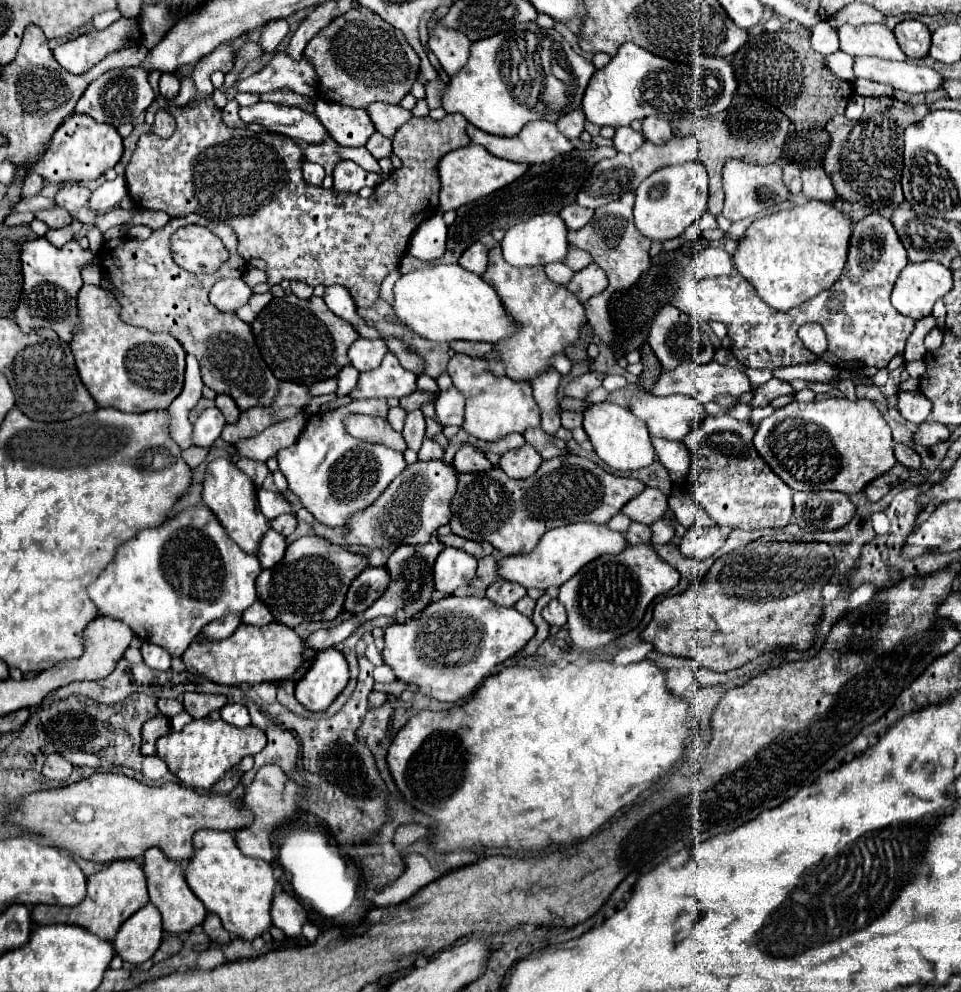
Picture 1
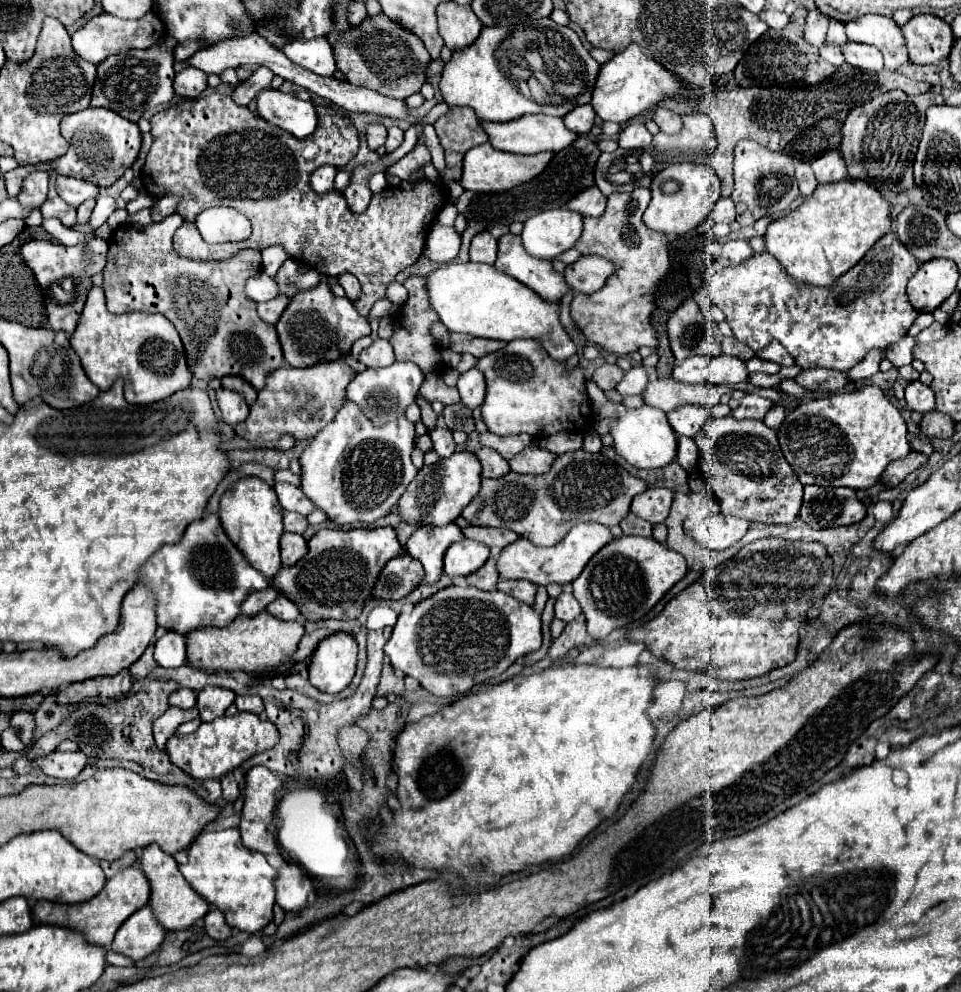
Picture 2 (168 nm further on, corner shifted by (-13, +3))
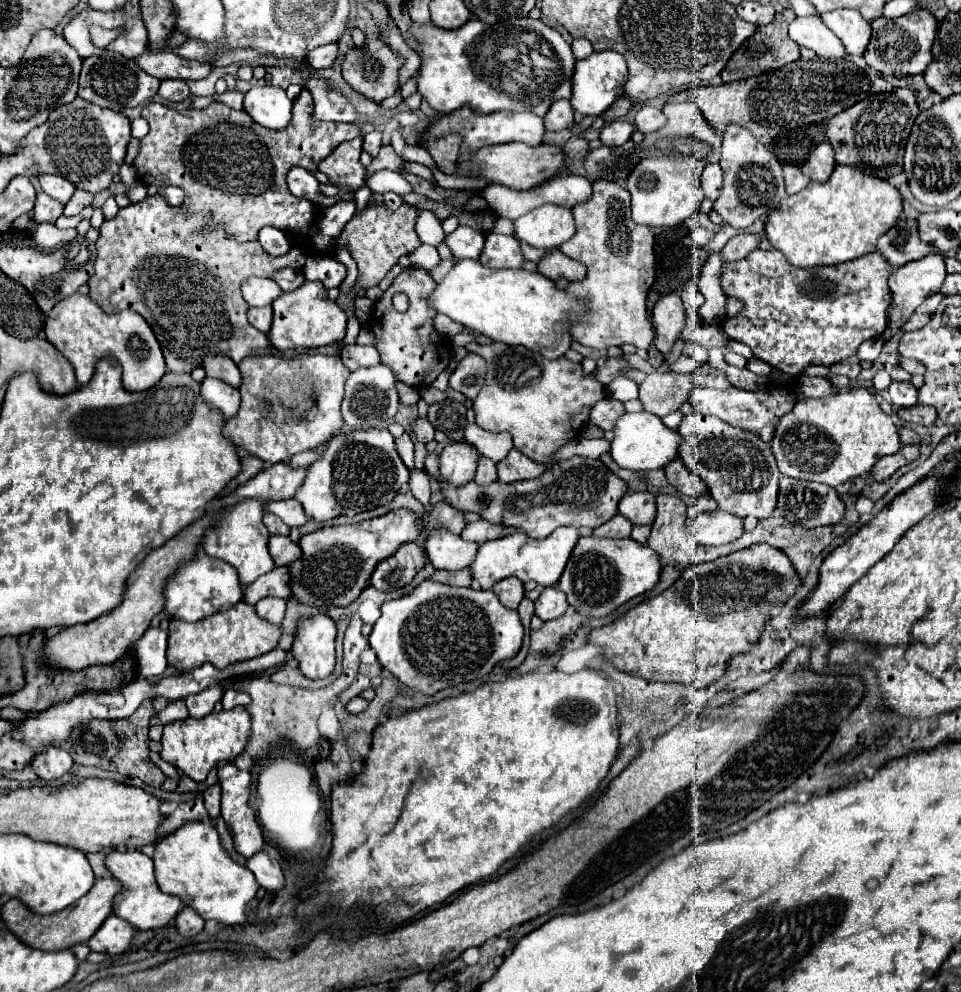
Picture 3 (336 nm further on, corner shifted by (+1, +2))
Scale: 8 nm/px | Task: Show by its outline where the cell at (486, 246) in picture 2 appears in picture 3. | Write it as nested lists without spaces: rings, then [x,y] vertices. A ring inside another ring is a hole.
[[[458,226],[452,234],[446,236],[446,246],[458,260],[464,260],[464,258],[478,260],[484,248],[484,234],[470,226]]]

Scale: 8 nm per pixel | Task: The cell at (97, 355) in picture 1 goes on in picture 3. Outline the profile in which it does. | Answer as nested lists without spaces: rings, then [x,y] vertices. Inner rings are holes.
[[[72,294],[60,300],[46,316],[44,334],[48,342],[52,342],[70,360],[70,364],[76,370],[76,380],[80,386],[90,382],[94,374],[94,366],[102,356],[116,356],[116,360],[124,368],[124,376],[122,376],[124,388],[130,392],[142,392],[152,388],[158,382],[158,378],[164,376],[166,372],[160,344],[148,322],[134,310],[104,314],[100,306],[92,302],[90,296]]]

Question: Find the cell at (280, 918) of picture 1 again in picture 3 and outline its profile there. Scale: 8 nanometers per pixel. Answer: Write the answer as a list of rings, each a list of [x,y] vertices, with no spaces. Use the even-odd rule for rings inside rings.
[[[256,852],[254,856],[250,856],[246,866],[252,870],[258,884],[268,892],[274,892],[284,886],[284,874],[282,874],[280,862],[268,858],[264,852]]]

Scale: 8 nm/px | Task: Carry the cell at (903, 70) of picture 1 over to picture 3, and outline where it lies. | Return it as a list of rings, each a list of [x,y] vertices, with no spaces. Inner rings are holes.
[[[806,16],[806,18],[794,18],[790,22],[790,38],[806,48],[812,48],[816,54],[826,58],[842,58],[844,46],[840,46],[840,40],[832,34],[828,26],[824,26],[820,16]]]

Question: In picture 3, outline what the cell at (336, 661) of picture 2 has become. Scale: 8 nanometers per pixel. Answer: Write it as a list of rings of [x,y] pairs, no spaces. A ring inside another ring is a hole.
[[[316,614],[298,620],[290,652],[308,678],[326,678],[334,670],[334,638],[336,624],[330,616]]]

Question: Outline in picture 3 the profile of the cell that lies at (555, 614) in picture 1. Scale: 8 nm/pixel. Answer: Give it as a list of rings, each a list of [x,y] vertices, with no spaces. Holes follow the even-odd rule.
[[[556,586],[544,588],[534,604],[536,604],[536,614],[538,614],[544,622],[546,622],[546,620],[560,618],[560,616],[568,610],[566,594],[560,592]]]

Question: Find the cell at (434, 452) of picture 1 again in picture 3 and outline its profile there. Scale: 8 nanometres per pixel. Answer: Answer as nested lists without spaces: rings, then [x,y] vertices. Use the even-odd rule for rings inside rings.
[[[418,416],[418,418],[410,424],[410,428],[412,428],[412,432],[416,434],[416,438],[418,438],[422,444],[434,440],[434,428],[432,428],[432,424],[428,422],[426,416]]]

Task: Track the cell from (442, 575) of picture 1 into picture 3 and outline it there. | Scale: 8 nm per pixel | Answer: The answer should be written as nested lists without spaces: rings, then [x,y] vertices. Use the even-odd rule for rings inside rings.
[[[428,528],[426,554],[436,570],[460,570],[474,562],[478,552],[476,542],[466,542],[458,534],[440,528]]]

